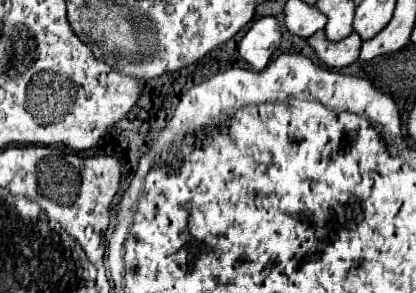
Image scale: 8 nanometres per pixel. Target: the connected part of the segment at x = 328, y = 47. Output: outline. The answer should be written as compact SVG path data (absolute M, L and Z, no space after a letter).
M318 31L308 39L308 43L328 67L344 67L358 59L362 39L360 39L360 35L350 33L346 39L342 39L338 43L328 43L324 31Z

